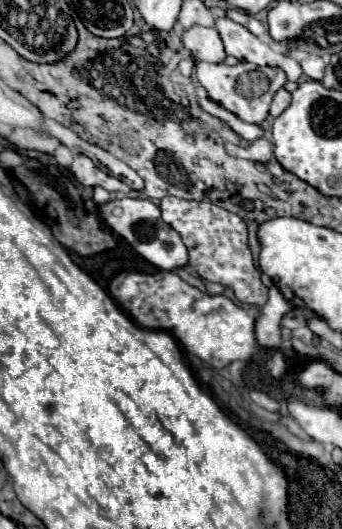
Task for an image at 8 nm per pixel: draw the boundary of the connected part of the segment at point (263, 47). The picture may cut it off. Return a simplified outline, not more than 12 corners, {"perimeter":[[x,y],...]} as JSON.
{"perimeter":[[221,17],[215,29],[227,55],[281,67],[289,81],[301,77],[293,57],[277,53],[239,23]]}

